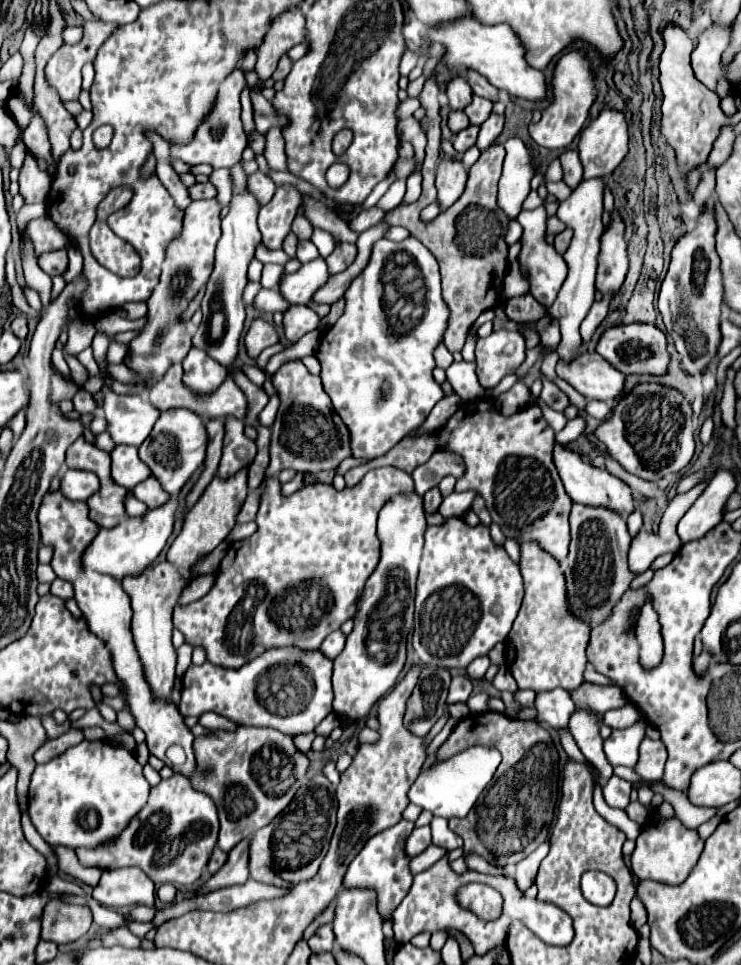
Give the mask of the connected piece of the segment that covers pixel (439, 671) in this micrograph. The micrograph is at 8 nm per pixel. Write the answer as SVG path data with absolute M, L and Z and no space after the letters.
M424 666L414 692L406 702L404 726L416 736L428 734L434 722L446 712L446 694L450 686L450 672L438 666Z

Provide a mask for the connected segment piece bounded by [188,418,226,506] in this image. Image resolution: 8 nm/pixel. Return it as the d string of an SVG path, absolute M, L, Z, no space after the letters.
M212 418L206 422L206 430L208 430L208 456L206 456L206 462L204 462L204 472L198 480L198 484L192 488L192 492L188 494L188 504L192 506L198 496L202 494L202 490L210 484L210 480L214 478L214 472L216 472L216 466L220 462L220 454L222 454L222 442L224 442L224 420L222 418Z

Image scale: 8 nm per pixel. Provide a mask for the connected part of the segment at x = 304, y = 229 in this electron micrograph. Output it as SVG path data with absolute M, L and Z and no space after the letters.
M298 216L294 219L291 230L298 236L298 240L310 240L312 232L314 232L314 226L306 216Z

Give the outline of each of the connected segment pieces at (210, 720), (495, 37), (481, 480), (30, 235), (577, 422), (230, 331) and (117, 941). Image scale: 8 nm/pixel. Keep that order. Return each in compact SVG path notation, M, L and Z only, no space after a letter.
M204 712L200 718L198 718L198 724L204 726L204 728L220 728L220 730L234 730L236 724L234 722L228 722L226 718L218 716L218 714L212 714L212 712Z
M468 18L456 24L450 22L438 28L430 28L430 38L432 42L446 46L446 64L450 68L464 66L478 70L482 76L488 78L492 86L510 92L510 96L524 98L530 102L546 100L546 76L544 72L532 68L526 62L526 46L508 24L486 26L476 22L474 18Z
M480 398L476 402L464 402L440 430L406 436L388 454L384 454L384 458L374 458L366 464L350 468L344 478L346 486L354 486L368 470L380 466L396 466L410 474L416 466L426 464L434 452L454 452L462 456L466 464L466 472L457 479L454 491L476 490L486 500L492 522L500 524L506 536L512 536L518 542L538 540L544 550L552 552L554 558L560 558L562 562L568 554L570 542L568 516L572 500L564 492L564 486L556 474L552 446L554 432L542 420L538 408L530 406L512 416L504 416L492 400Z
M46 216L30 220L22 230L22 240L32 244L36 258L38 258L38 254L70 246L68 238L64 234L60 234L60 230L56 230L56 224Z
M582 416L570 420L562 432L556 434L556 440L560 440L562 444L568 444L568 442L574 442L576 438L580 438L582 434L586 432L586 420Z
M240 164L232 166L232 184L234 184L232 188L234 196L230 202L230 212L222 220L222 236L216 248L216 264L206 284L206 294L202 298L204 318L192 340L194 346L208 350L208 354L218 362L222 362L224 366L232 364L238 352L238 340L240 340L240 334L244 328L244 316L246 316L246 306L242 300L242 292L248 284L246 270L248 270L248 264L254 260L254 250L262 242L260 230L256 226L256 214L260 204L256 202L256 198L252 198L252 194L246 192L246 174L240 168Z
M118 928L110 934L104 934L102 938L104 946L126 946L126 948L140 948L142 938L132 934L128 928Z

